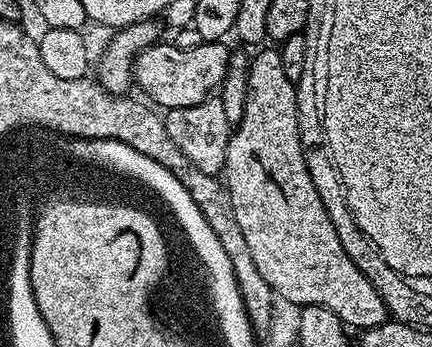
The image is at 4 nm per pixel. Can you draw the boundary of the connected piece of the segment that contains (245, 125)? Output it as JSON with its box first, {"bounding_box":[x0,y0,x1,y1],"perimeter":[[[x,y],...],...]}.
{"bounding_box":[223,48,389,331],"perimeter":[[[275,48],[263,49],[259,50],[261,53],[257,57],[251,58],[248,66],[246,107],[242,111],[242,119],[232,130],[232,138],[228,141],[228,150],[224,160],[223,172],[229,173],[229,177],[226,177],[226,184],[230,203],[234,203],[234,219],[238,219],[238,227],[242,227],[242,236],[246,238],[246,243],[250,246],[250,255],[254,259],[254,264],[258,266],[258,271],[262,271],[262,279],[266,279],[266,283],[270,283],[273,294],[279,300],[281,297],[282,300],[296,305],[295,307],[305,305],[326,307],[330,311],[334,311],[334,315],[338,315],[338,319],[343,321],[345,326],[351,327],[353,330],[356,328],[356,331],[378,327],[382,322],[389,320],[388,308],[382,303],[382,295],[378,295],[378,291],[374,291],[374,283],[370,283],[370,279],[366,279],[366,275],[362,275],[362,271],[358,271],[358,267],[354,267],[354,259],[350,259],[350,255],[346,255],[346,250],[342,248],[338,234],[334,231],[334,223],[330,223],[330,215],[326,215],[326,207],[322,207],[322,199],[318,199],[318,190],[310,179],[310,171],[306,171],[306,159],[302,155],[302,143],[298,135],[298,115],[300,112],[296,106],[295,84],[284,74],[279,52]]]}

